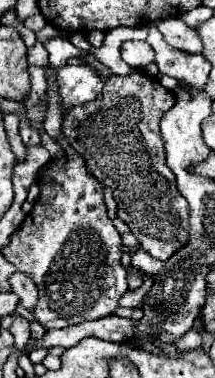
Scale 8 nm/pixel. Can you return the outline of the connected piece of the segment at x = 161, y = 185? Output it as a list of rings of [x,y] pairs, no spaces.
[[[144,71],[128,77],[112,75],[104,79],[104,91],[94,103],[74,107],[62,123],[66,139],[84,157],[88,171],[112,189],[118,217],[130,227],[144,251],[160,261],[186,243],[188,231],[188,203],[174,187],[174,173],[166,167],[160,137],[160,119],[174,103],[174,93]]]

